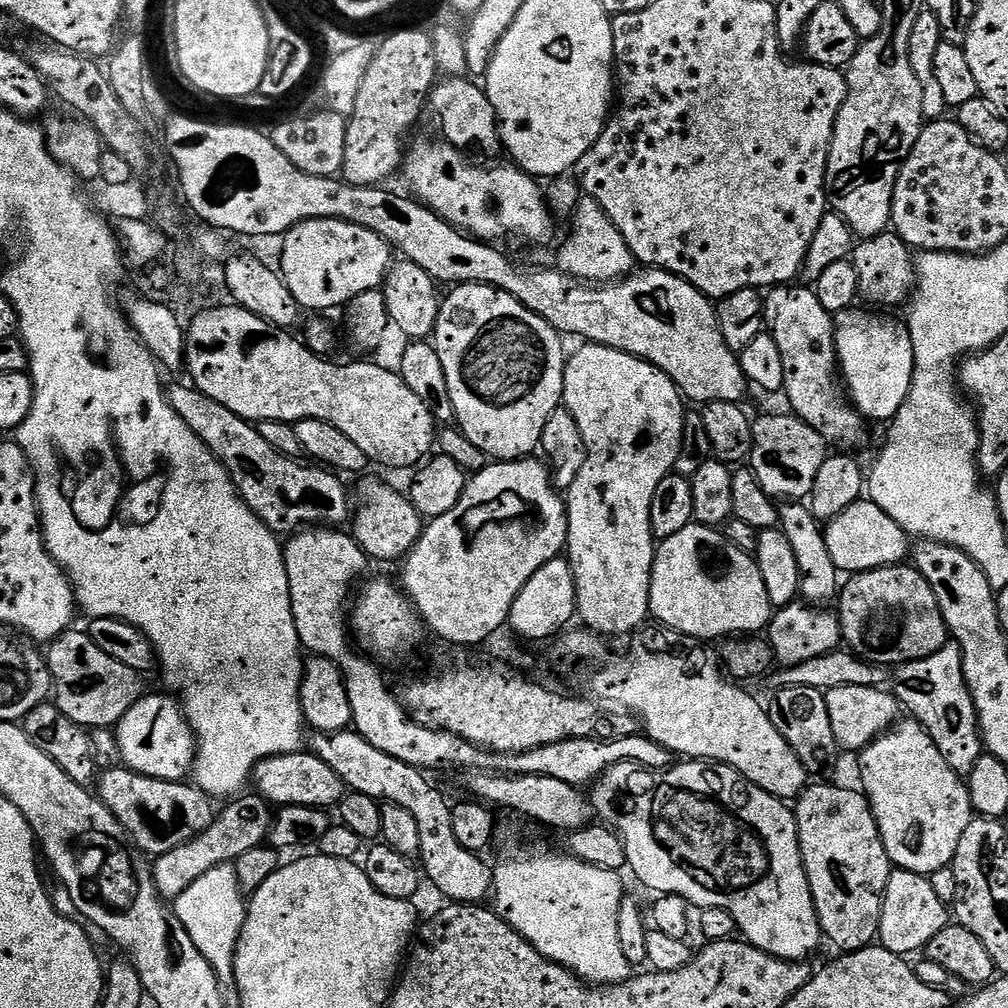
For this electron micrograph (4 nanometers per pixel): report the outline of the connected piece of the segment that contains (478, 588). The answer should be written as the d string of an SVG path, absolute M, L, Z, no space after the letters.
M540 458L490 462L469 479L454 510L431 517L423 525L418 542L402 561L402 588L420 613L421 621L448 640L444 642L452 646L480 646L483 640L490 639L500 627L507 625L510 606L514 606L514 598L518 598L522 586L526 586L546 562L557 559L565 551L567 542L566 500L552 483L549 465Z

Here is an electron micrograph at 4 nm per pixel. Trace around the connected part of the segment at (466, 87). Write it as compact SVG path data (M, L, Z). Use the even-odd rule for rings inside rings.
M467 75L437 79L428 94L427 107L430 112L432 108L433 114L440 119L443 139L453 144L459 152L485 152L488 156L496 156L502 152L500 125L496 123L496 111L494 106L490 106L487 91L476 84L479 83Z

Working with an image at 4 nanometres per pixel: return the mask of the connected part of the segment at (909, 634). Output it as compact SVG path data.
M893 564L891 568L875 568L869 572L858 572L847 577L838 592L838 615L840 617L840 635L843 643L856 656L875 665L899 666L909 664L911 660L921 660L949 643L950 633L942 618L938 598L930 590L930 582L914 566Z

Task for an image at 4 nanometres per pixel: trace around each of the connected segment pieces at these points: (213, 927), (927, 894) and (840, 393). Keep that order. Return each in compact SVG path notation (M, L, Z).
M209 874L195 880L174 902L174 911L186 934L190 934L190 942L194 942L202 958L210 962L221 985L228 986L233 983L236 942L244 925L246 900L245 897L240 897L238 877L220 875Z
M903 870L892 871L884 891L879 947L905 958L911 957L911 952L919 953L923 950L930 942L930 938L934 938L934 934L938 934L938 930L942 930L948 923L950 923L949 905L944 904L942 898L938 898L938 894L934 894L934 886L929 877Z
M776 286L764 296L764 323L771 332L774 342L778 342L778 350L782 354L782 370L784 371L783 395L788 395L788 404L793 413L805 420L807 424L829 445L845 444L845 449L856 450L864 440L866 421L852 407L841 381L838 379L836 363L836 325L833 313L824 309L818 302L815 291L808 286Z

